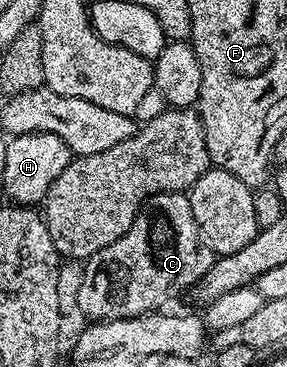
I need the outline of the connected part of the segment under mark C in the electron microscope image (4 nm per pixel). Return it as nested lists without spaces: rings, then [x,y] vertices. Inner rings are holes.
[[[164,191],[145,199],[140,212],[134,217],[130,229],[118,237],[106,249],[98,249],[84,263],[84,280],[78,293],[78,311],[88,321],[136,318],[148,312],[159,312],[175,295],[195,287],[196,283],[210,269],[214,252],[204,244],[190,201],[183,191]]]

